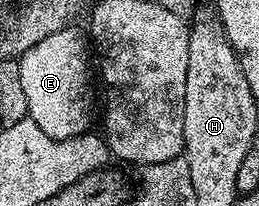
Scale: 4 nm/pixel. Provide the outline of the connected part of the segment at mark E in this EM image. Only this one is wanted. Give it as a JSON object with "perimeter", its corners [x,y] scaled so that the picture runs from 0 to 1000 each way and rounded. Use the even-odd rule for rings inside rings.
{"perimeter":[[[274,131],[216,150],[216,170],[154,189],[139,228],[108,228],[66,301],[100,558],[170,655],[220,684],[270,684],[351,621],[347,563],[363,549],[363,451],[347,437],[355,218],[320,146],[313,160],[301,131]]]}

